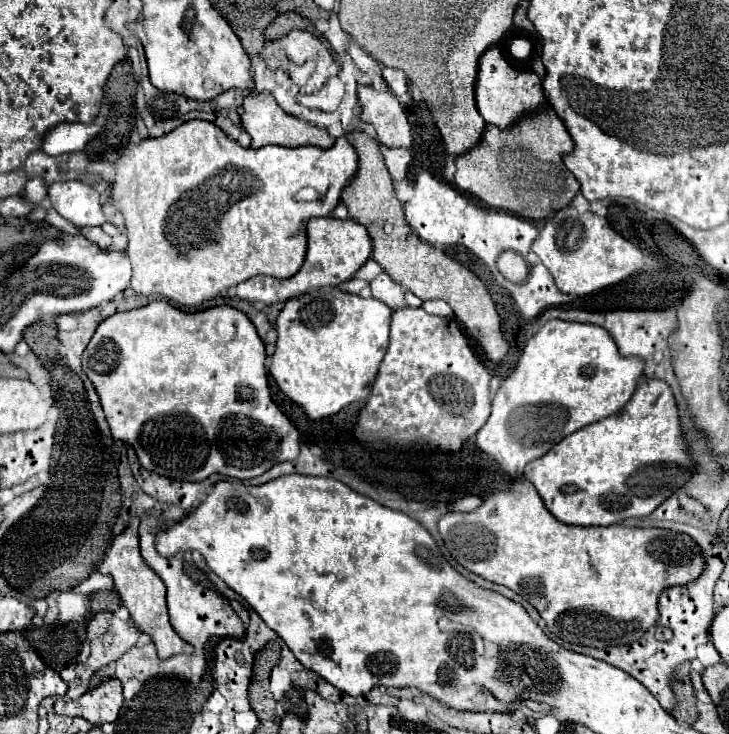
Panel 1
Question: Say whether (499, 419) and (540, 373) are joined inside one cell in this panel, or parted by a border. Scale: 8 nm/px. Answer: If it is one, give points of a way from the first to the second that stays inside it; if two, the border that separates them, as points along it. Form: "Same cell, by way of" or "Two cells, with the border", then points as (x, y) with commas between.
Same cell, by way of (522, 394)

